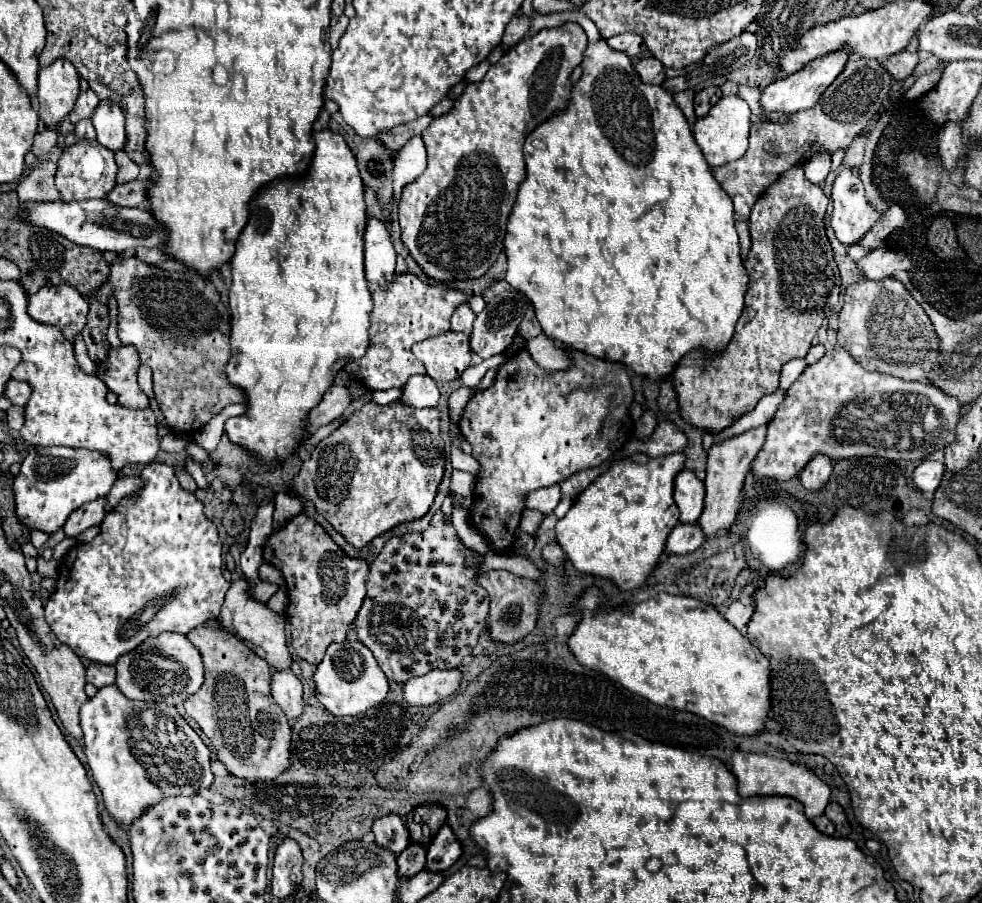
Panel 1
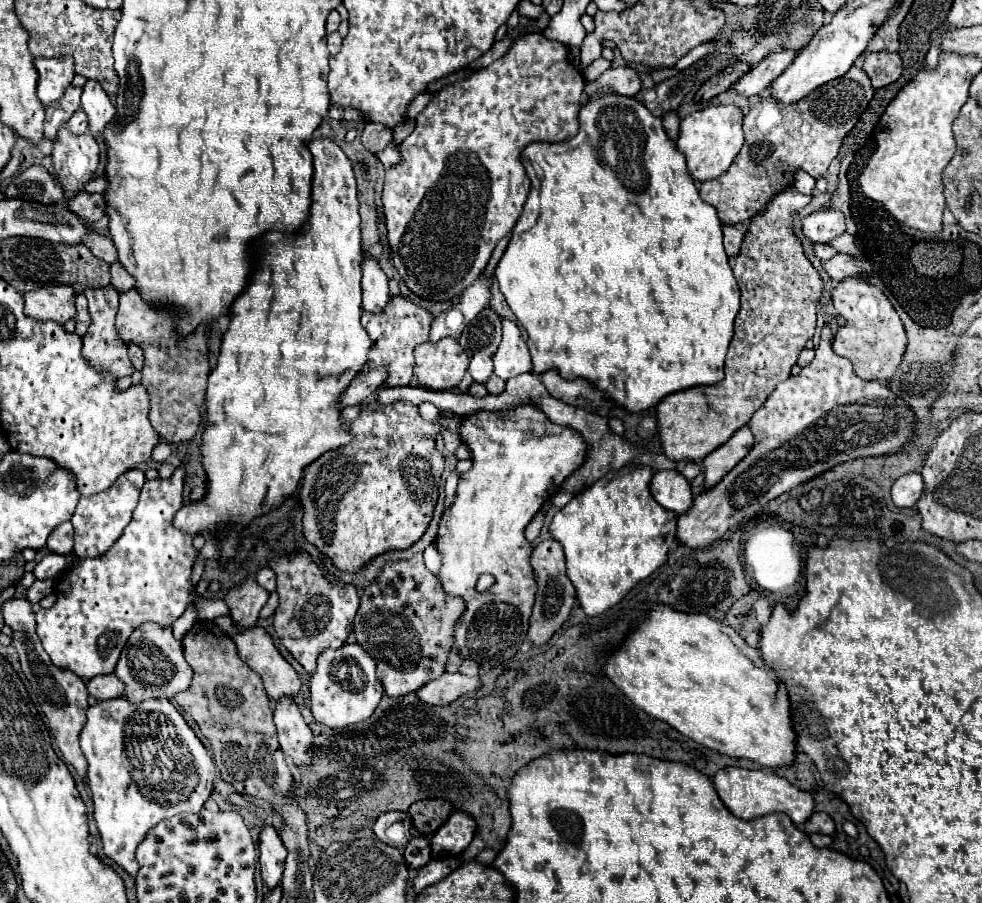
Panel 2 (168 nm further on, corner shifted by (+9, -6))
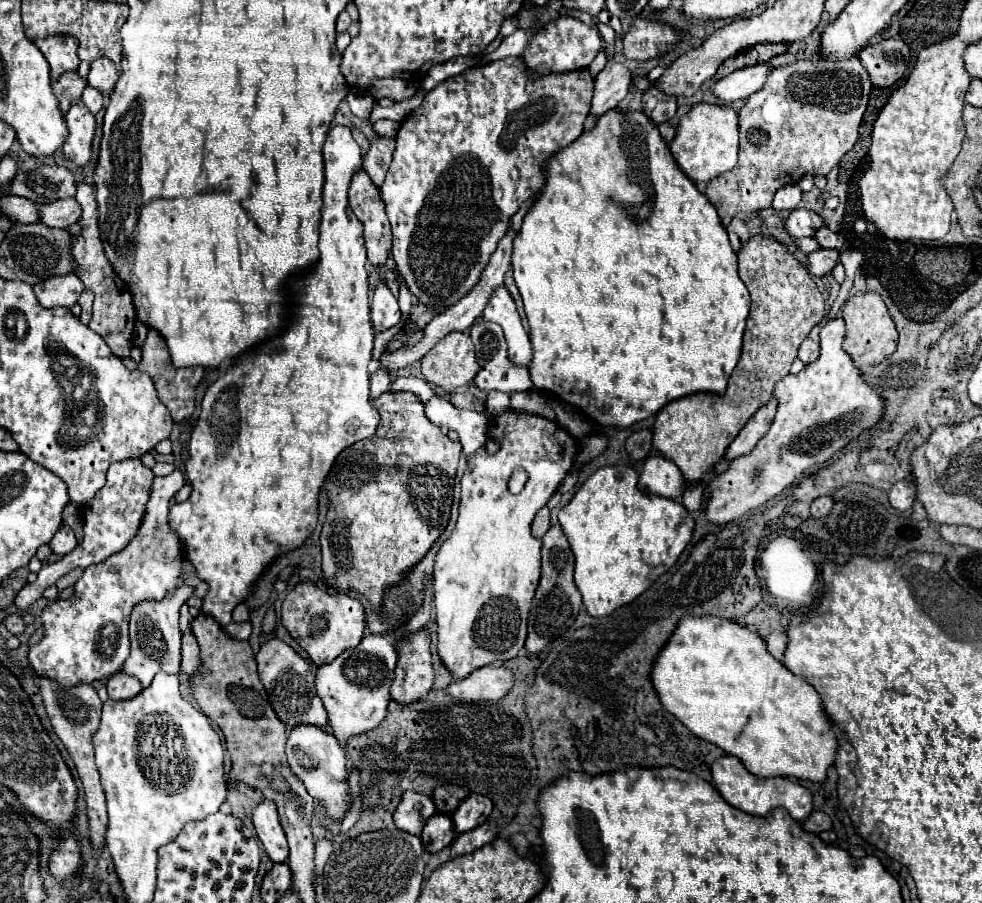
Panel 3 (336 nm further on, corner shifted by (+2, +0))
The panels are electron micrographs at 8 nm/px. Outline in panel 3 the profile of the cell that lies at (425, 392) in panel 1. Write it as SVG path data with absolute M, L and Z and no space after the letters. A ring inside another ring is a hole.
M437 396L425 404L425 414L435 426L445 426L459 434L459 442L463 444L463 452L467 458L487 442L485 432L489 418L485 412L463 410Z

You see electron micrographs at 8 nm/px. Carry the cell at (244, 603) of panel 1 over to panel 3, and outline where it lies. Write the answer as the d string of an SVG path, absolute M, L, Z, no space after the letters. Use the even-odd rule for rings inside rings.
M269 638L267 642L263 642L255 660L259 666L259 678L269 694L269 702L289 730L301 722L315 726L327 724L327 712L323 708L321 698L315 692L315 684L313 684L315 674L307 660L303 660L289 644L285 644L279 638Z

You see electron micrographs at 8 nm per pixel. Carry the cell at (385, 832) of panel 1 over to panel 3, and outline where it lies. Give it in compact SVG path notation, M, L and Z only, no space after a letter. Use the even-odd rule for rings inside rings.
M405 792L393 814L393 822L399 830L419 836L425 822L433 814L435 814L435 804L431 802L431 796L417 794L417 792Z

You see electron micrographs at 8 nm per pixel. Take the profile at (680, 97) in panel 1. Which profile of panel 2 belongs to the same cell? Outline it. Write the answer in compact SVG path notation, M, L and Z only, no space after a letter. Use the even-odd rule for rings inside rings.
M676 112L664 114L662 124L664 124L664 130L666 130L668 138L670 138L672 142L676 142L676 138L678 138L678 128L680 128L680 118L678 118L678 114L676 114Z

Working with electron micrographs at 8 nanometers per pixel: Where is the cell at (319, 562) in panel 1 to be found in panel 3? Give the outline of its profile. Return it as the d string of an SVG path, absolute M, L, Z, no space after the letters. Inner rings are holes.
M301 580L285 598L281 608L281 624L309 654L315 666L327 664L337 658L343 650L353 648L361 642L365 630L365 612L357 598L347 594L331 594L319 588L313 580Z

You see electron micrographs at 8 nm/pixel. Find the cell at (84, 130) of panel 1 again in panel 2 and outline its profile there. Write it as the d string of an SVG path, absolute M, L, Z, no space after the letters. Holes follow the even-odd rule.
M78 108L76 112L74 112L74 116L68 120L68 130L72 130L72 132L76 132L76 134L84 134L84 132L88 132L88 116L86 116L86 112L82 110L82 108Z

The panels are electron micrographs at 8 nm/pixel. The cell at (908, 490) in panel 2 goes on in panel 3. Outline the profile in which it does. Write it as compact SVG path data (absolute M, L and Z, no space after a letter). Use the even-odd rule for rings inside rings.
M899 480L889 490L889 502L897 510L909 510L917 496L917 484L913 480Z

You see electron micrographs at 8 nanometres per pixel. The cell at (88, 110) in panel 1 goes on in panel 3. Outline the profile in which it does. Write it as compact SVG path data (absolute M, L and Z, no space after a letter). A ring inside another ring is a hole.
M67 72L53 84L53 92L59 100L59 108L63 114L67 114L67 110L81 100L81 94L85 88L87 88L87 82L77 72Z

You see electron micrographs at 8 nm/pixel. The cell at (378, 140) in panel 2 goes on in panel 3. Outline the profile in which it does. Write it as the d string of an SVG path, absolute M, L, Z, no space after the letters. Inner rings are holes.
M379 120L379 122L373 124L375 134L377 134L377 136L387 136L387 138L395 138L397 128L399 128L399 124L393 122L393 120Z

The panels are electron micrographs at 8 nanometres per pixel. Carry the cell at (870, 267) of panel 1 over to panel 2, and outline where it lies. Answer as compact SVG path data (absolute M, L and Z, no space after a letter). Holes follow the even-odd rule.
M836 254L834 258L826 260L822 266L834 282L840 282L848 276L858 276L858 274L872 270L872 264L868 260L858 260L858 258L848 256L848 254Z

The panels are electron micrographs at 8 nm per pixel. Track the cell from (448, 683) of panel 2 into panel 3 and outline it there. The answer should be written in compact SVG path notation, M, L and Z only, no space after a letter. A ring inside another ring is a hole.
M483 666L447 686L447 694L465 702L497 702L513 688L513 672L503 666Z

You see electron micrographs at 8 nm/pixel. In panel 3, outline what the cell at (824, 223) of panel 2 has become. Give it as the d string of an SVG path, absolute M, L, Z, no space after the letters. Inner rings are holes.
M797 208L789 214L789 218L785 220L785 228L789 230L791 236L795 238L803 238L803 236L813 236L817 228L821 228L825 224L825 218L817 212L805 210L805 208Z

